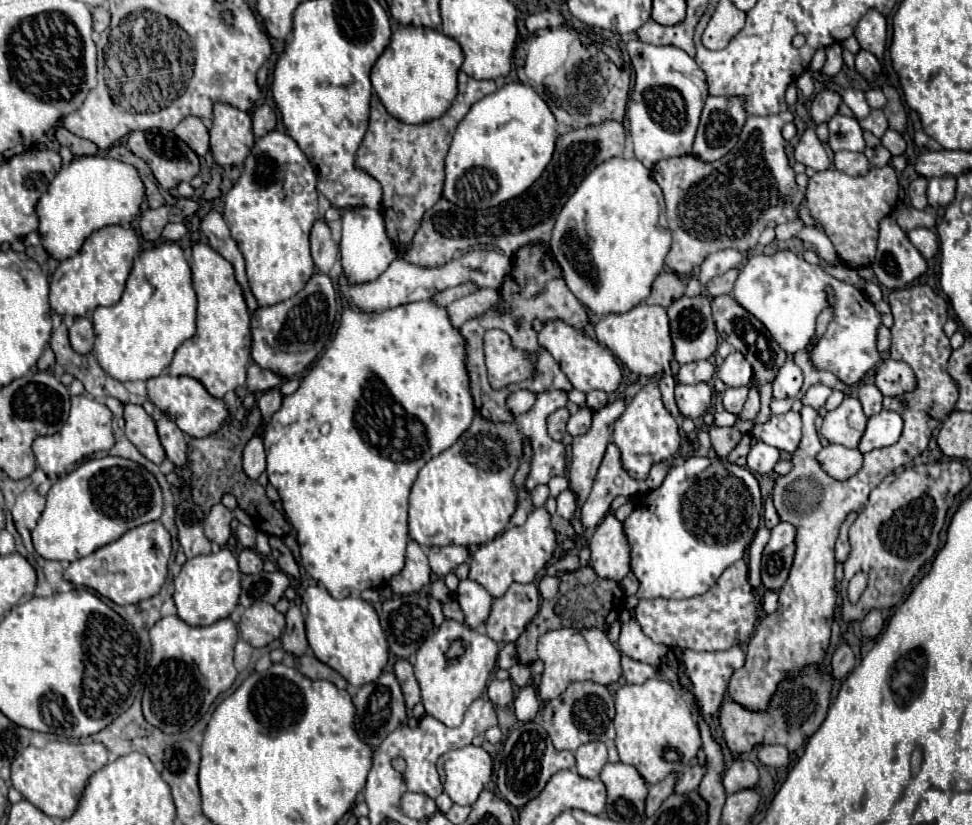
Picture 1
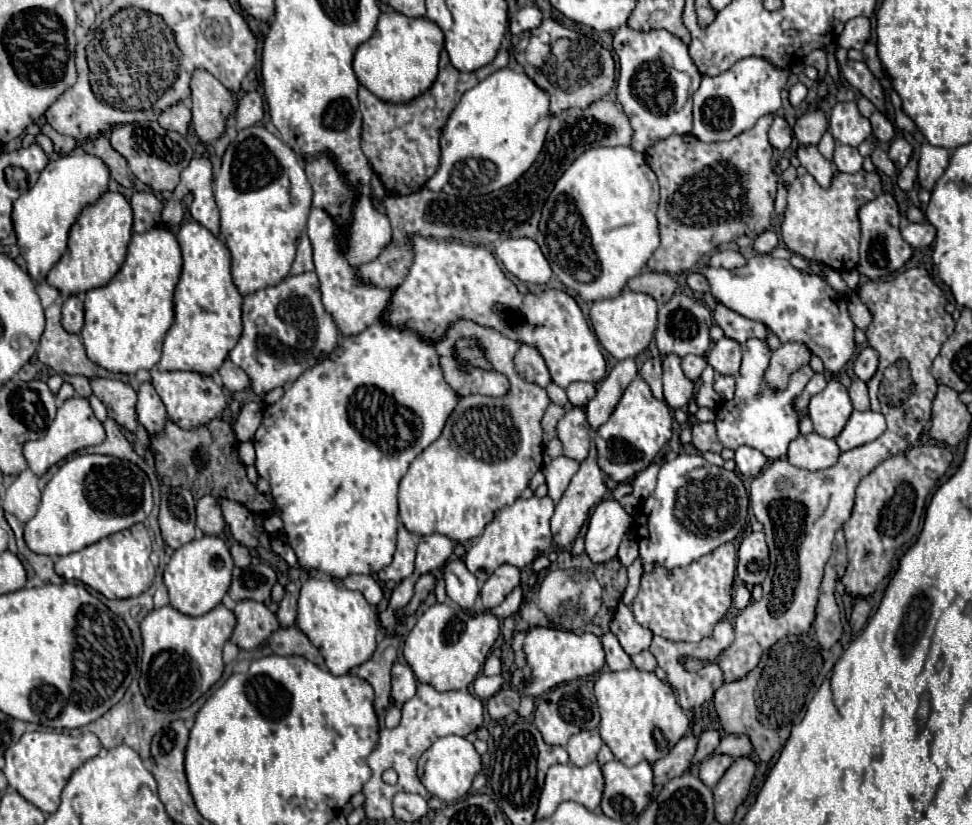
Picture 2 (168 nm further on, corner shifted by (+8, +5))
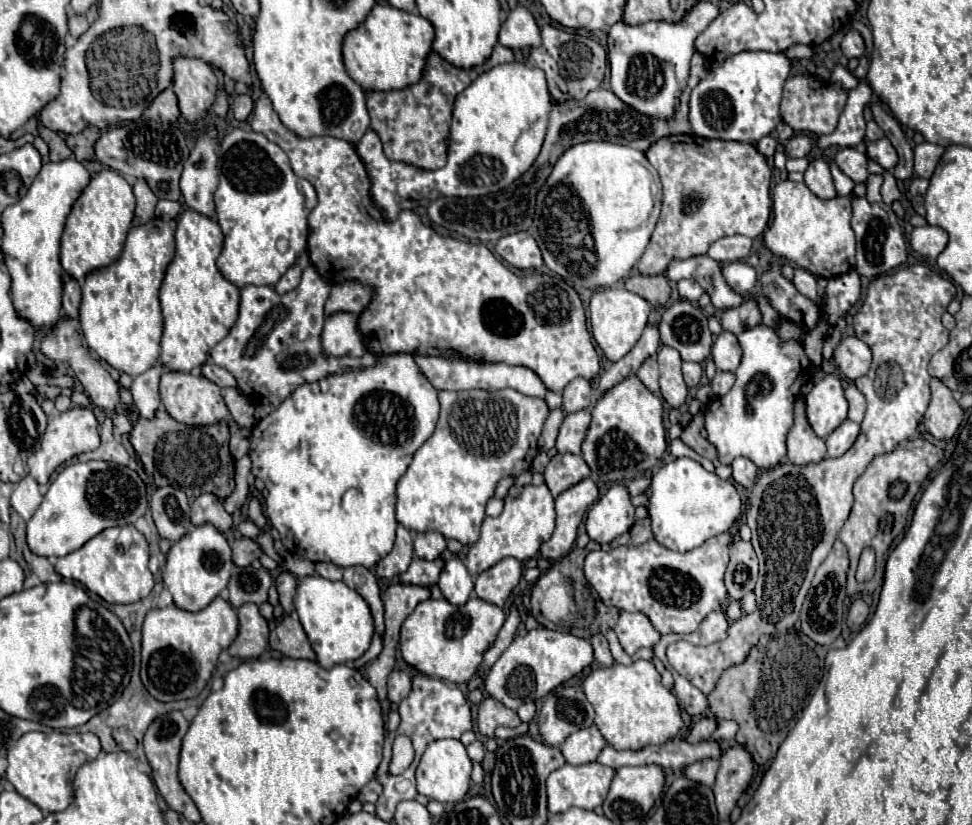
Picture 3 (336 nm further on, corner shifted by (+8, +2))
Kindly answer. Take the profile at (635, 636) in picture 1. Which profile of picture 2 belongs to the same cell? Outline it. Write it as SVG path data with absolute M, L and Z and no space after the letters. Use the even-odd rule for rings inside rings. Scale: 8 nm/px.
M619 604L617 612L615 612L615 620L619 622L617 640L629 656L639 654L641 650L649 648L653 632L649 628L643 628L641 624L637 624L633 618L633 612L625 604Z

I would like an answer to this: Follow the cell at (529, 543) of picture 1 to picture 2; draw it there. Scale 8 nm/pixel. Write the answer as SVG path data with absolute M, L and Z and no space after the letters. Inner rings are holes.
M531 496L529 500L517 498L511 506L497 510L493 520L485 526L483 534L471 544L471 548L465 554L465 564L469 572L473 572L479 582L485 582L501 564L513 564L517 568L523 568L531 564L537 556L545 554L553 542L549 530L549 520L553 516L553 510L555 504L549 496L543 498Z

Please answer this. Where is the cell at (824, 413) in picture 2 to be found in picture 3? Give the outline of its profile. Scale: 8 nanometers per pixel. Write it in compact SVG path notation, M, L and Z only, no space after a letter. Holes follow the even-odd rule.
M827 375L805 397L807 419L817 437L827 439L847 419L847 399L837 375Z

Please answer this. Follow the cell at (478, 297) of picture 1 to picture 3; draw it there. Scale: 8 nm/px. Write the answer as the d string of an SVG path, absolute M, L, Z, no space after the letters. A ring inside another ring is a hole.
M515 389L489 391L441 391L441 415L435 433L413 455L407 473L397 483L397 522L415 533L437 531L445 539L457 539L473 545L485 519L485 505L493 497L497 483L505 477L519 477L531 469L533 457L539 453L537 439L549 413L545 399L527 397Z

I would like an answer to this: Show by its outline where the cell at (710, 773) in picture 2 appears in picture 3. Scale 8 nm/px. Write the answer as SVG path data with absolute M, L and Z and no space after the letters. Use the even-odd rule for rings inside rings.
M703 759L699 763L693 763L685 769L685 775L693 781L699 781L701 785L711 787L715 783L715 775L719 771L719 761L715 759Z

